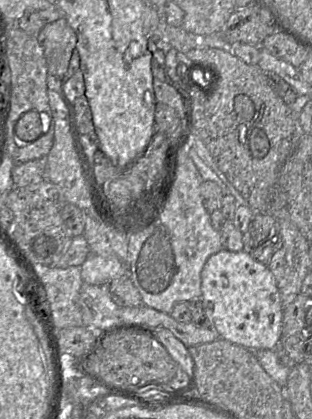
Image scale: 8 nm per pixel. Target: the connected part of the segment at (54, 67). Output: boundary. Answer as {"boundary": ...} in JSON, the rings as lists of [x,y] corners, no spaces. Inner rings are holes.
{"boundary":[[[60,18],[45,24],[37,35],[37,40],[44,49],[47,74],[64,78],[77,43],[75,31],[65,18]]]}

